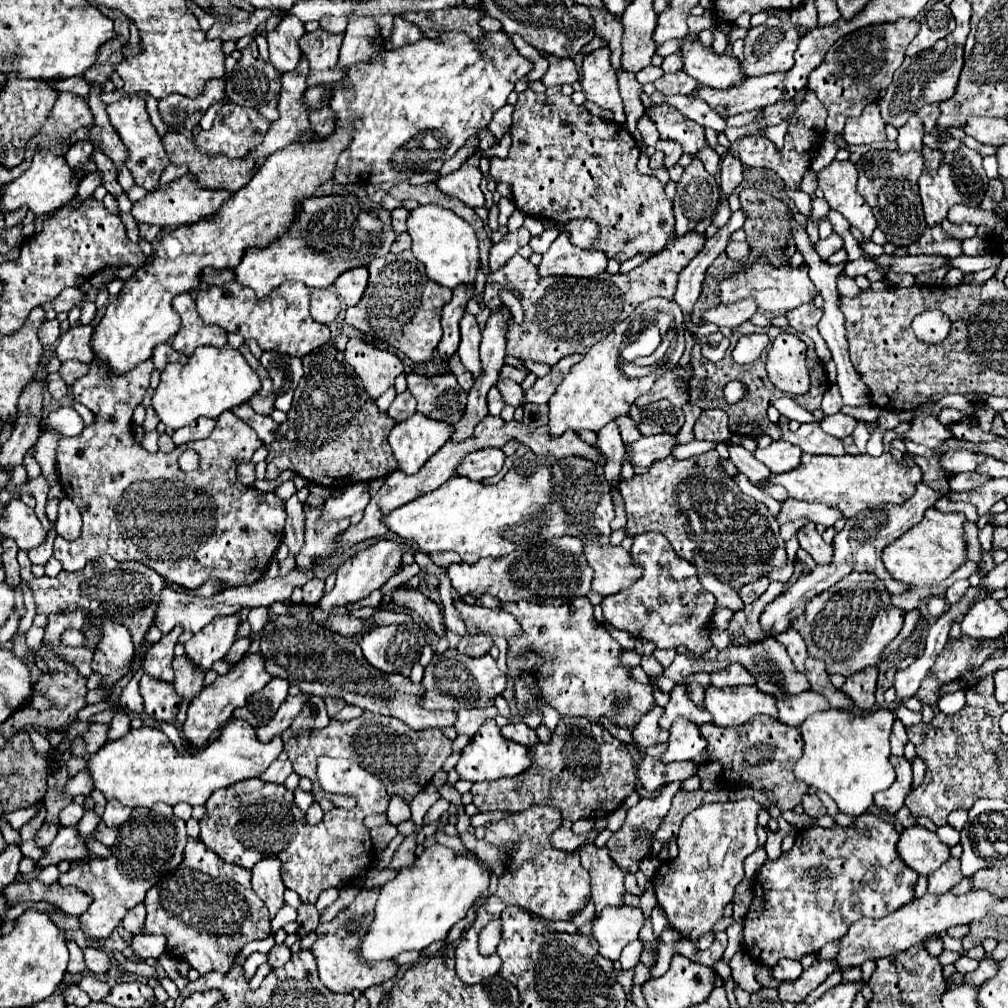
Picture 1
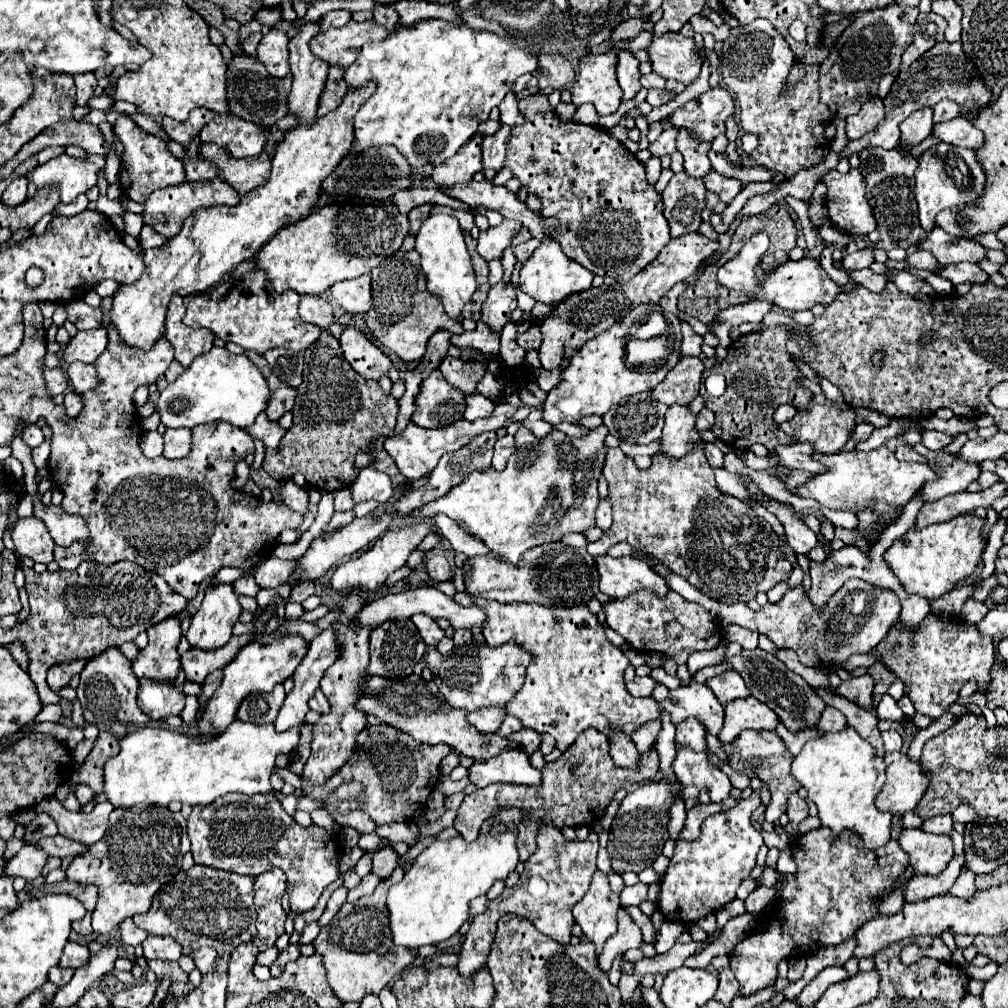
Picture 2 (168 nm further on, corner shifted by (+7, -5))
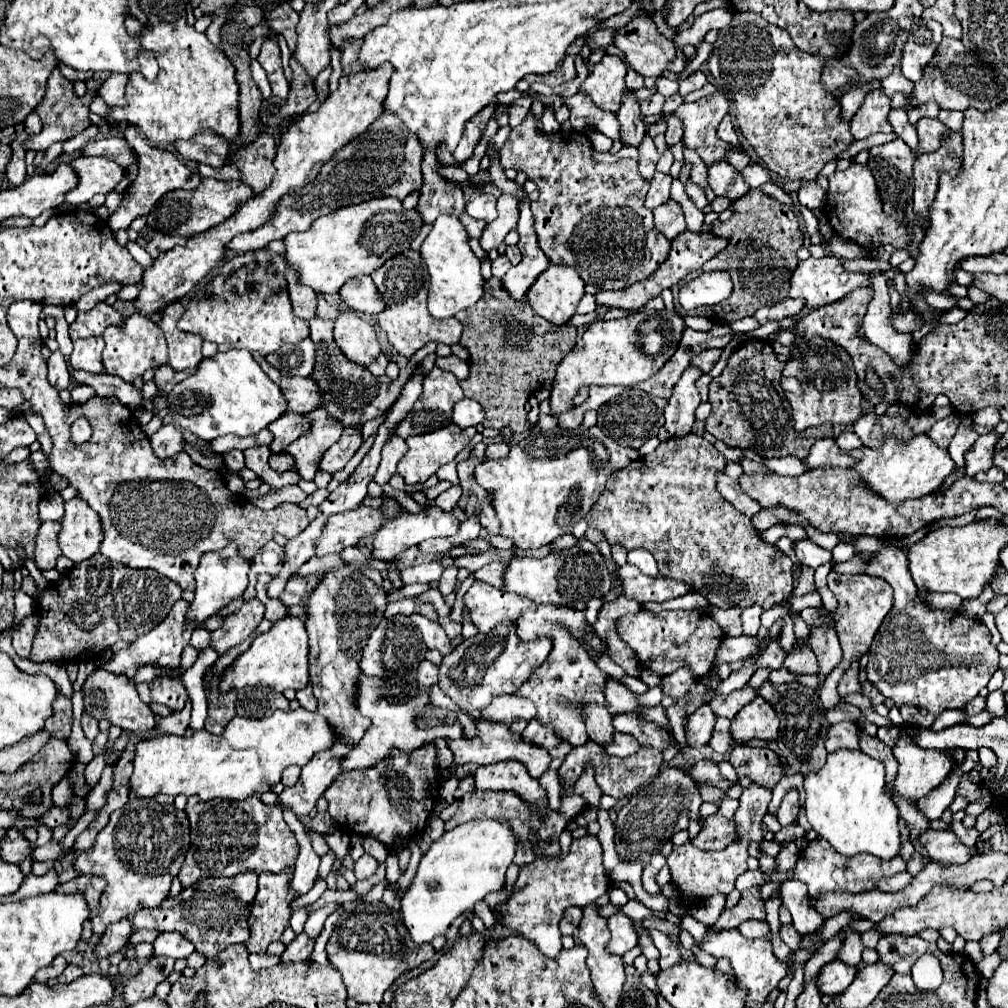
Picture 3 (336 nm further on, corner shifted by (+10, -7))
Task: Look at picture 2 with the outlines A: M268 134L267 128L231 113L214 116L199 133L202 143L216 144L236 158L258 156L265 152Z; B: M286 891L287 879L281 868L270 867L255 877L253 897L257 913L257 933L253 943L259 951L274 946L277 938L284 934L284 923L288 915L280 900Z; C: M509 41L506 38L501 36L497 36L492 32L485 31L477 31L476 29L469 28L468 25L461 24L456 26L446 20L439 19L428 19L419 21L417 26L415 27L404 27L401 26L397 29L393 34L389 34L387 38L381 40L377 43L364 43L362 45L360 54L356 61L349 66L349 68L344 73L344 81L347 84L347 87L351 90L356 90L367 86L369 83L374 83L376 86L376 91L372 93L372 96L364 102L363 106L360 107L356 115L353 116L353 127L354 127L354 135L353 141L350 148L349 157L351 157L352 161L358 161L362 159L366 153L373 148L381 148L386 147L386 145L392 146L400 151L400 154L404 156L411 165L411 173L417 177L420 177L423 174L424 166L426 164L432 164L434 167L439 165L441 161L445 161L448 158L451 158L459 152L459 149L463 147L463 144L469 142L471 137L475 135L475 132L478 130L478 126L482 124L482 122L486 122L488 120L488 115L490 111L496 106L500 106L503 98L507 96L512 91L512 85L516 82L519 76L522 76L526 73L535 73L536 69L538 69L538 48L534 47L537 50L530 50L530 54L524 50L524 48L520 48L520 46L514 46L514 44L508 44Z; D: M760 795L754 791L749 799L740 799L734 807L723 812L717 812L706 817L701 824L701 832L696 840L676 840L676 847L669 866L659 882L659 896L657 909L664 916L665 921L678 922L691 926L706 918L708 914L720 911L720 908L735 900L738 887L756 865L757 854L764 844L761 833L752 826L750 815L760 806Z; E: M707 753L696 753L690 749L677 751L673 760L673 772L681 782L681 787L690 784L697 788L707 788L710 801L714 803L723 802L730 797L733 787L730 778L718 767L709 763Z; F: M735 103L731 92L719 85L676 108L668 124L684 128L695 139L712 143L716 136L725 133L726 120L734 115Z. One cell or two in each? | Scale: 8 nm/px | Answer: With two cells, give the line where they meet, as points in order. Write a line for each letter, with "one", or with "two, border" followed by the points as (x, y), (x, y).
A: one
B: one
C: one
D: one
E: one
F: one

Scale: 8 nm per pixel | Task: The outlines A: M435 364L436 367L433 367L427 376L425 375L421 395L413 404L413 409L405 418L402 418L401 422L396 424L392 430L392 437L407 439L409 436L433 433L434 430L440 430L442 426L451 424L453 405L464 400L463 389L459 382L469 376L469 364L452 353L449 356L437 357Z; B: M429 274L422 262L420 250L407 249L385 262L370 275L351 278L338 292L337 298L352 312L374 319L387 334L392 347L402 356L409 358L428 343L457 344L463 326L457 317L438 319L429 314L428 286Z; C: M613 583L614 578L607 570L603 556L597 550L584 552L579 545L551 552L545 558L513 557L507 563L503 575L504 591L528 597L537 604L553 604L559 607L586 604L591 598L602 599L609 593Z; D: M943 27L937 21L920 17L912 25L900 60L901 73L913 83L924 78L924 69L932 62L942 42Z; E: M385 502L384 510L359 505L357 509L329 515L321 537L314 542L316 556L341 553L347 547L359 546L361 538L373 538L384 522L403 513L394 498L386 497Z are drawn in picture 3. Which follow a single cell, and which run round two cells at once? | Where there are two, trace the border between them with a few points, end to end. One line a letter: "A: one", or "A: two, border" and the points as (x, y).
A: two, border (436, 367), (450, 371), (459, 380)
B: two, border (370, 274), (374, 286), (385, 302), (385, 307), (374, 319)
C: one
D: one
E: one

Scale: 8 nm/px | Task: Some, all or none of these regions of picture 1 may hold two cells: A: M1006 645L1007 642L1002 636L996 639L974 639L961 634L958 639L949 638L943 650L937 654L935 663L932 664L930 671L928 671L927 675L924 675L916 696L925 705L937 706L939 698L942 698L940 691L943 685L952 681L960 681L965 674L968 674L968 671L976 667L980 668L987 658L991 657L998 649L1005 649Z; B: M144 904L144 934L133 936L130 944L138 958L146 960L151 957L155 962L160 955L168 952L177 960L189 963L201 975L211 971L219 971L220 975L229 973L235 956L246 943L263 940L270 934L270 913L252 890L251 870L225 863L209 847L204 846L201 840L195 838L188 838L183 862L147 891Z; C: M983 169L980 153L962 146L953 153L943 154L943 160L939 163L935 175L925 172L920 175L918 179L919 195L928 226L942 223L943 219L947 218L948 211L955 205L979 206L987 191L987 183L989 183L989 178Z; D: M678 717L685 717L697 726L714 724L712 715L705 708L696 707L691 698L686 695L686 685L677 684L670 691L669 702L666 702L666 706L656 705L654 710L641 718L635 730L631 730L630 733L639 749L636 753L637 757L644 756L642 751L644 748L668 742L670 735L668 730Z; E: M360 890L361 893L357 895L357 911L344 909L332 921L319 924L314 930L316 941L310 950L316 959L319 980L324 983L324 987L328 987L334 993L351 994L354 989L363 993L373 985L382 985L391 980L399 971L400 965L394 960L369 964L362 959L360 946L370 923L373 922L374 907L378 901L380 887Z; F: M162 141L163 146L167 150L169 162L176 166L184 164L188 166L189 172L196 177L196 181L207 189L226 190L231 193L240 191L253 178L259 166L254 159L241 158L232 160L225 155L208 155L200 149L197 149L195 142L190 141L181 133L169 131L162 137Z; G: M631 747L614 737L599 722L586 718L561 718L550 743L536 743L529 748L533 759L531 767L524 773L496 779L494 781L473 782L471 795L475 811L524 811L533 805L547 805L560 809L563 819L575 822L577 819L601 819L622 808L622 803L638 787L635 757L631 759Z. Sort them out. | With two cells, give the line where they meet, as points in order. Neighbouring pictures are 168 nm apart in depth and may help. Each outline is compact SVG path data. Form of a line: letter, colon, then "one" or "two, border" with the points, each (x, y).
A: one
B: two, border (144, 934), (162, 934), (166, 938), (166, 951)
C: one
D: two, border (663, 707), (658, 724), (667, 730)
E: one
F: one
G: one

